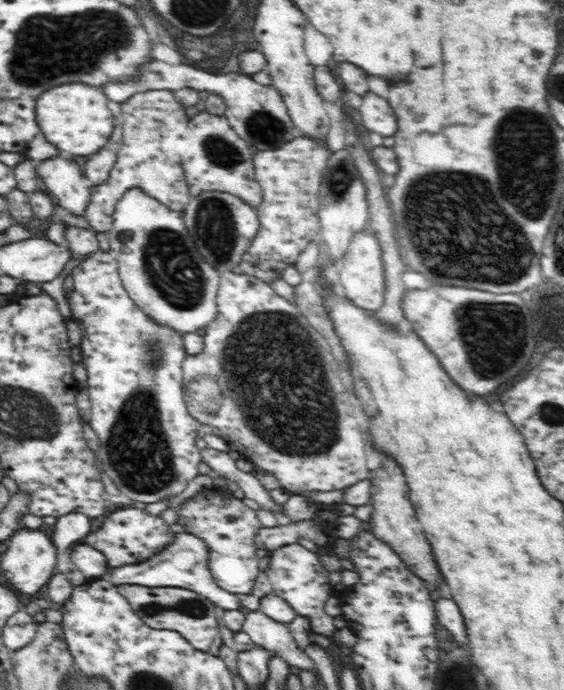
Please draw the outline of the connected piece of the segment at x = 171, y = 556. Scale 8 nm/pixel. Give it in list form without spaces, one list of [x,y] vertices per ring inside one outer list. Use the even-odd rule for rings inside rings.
[[[175,533],[171,545],[162,549],[151,559],[138,564],[127,564],[110,569],[102,578],[114,585],[138,584],[148,587],[172,586],[185,588],[204,596],[218,607],[220,611],[243,610],[236,594],[220,588],[208,568],[209,548],[201,538],[193,534]]]

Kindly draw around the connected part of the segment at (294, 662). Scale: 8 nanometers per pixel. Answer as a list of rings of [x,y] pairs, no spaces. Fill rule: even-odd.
[[[245,611],[241,632],[246,633],[255,645],[280,657],[292,667],[310,672],[317,669],[312,659],[296,645],[287,627],[288,624],[277,622],[261,611]]]

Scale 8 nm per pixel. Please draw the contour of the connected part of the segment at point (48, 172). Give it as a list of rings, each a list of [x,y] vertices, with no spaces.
[[[58,154],[55,158],[38,162],[37,174],[47,193],[76,216],[85,216],[93,188],[80,166],[71,157]]]

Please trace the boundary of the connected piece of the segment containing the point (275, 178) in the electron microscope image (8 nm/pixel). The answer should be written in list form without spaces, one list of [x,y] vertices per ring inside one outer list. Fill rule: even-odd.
[[[302,136],[284,143],[281,148],[255,154],[255,179],[264,199],[255,208],[259,218],[257,235],[238,264],[242,274],[254,276],[270,285],[270,282],[281,278],[286,268],[294,266],[308,242],[319,240],[319,191],[331,154],[327,142],[316,143]]]

